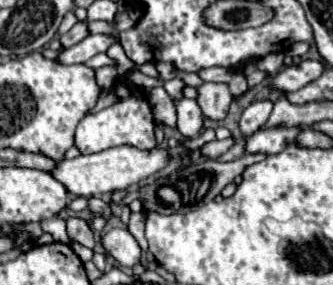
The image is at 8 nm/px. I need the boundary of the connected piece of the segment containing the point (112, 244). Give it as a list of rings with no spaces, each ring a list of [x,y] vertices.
[[[112,229],[102,239],[104,249],[124,267],[134,267],[142,259],[142,249],[128,229]]]

